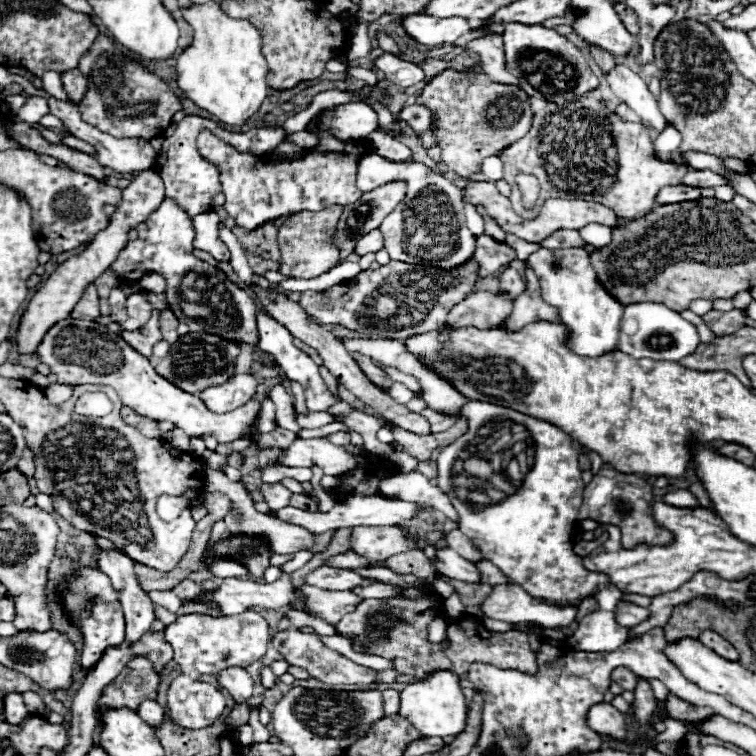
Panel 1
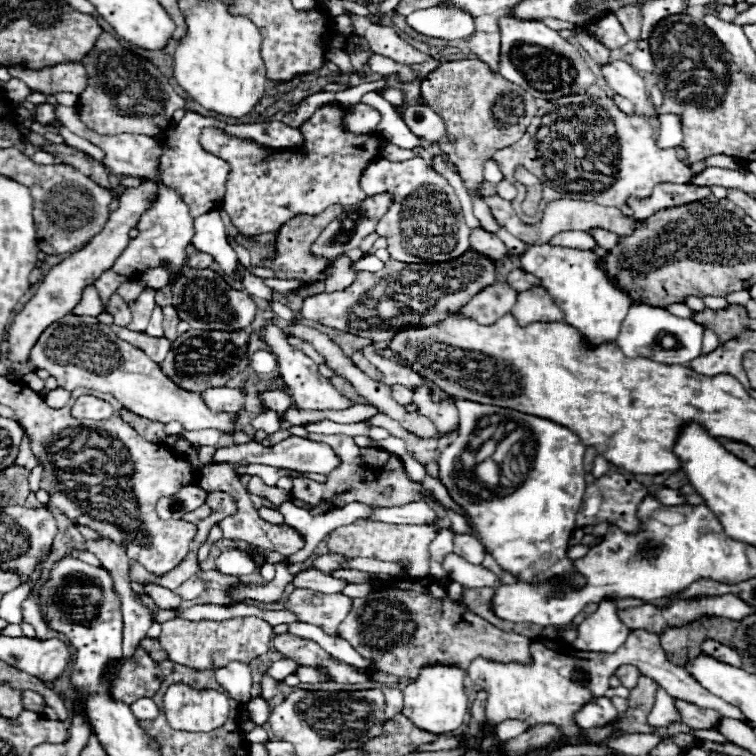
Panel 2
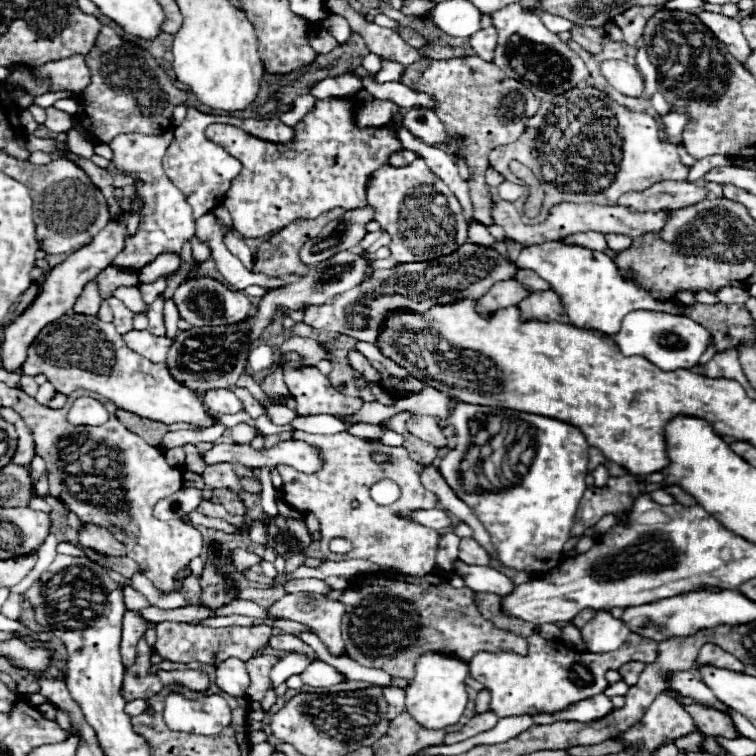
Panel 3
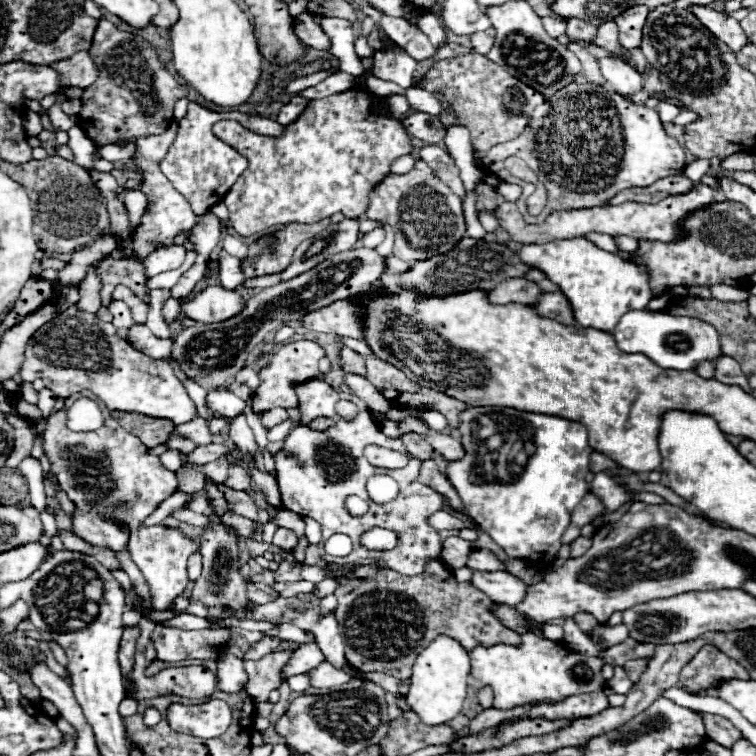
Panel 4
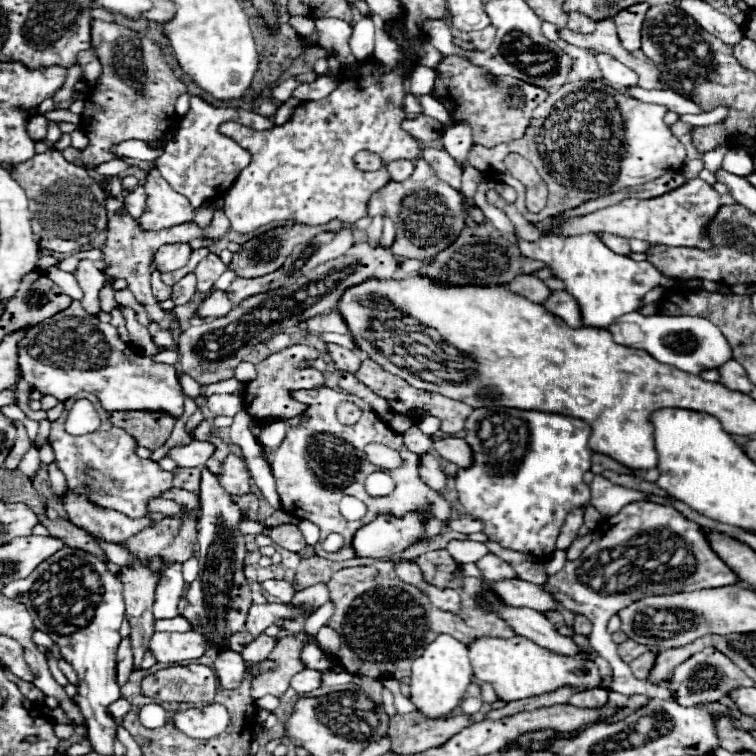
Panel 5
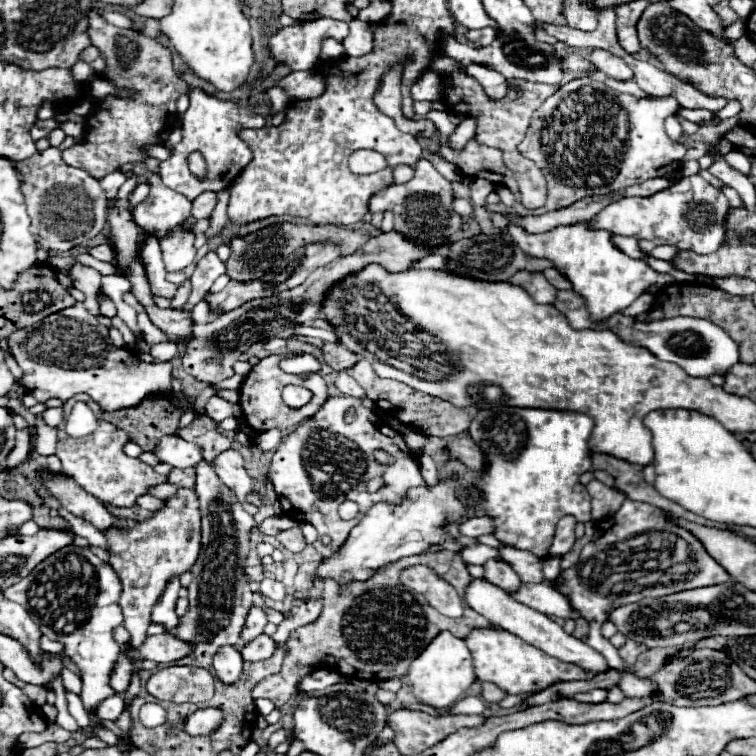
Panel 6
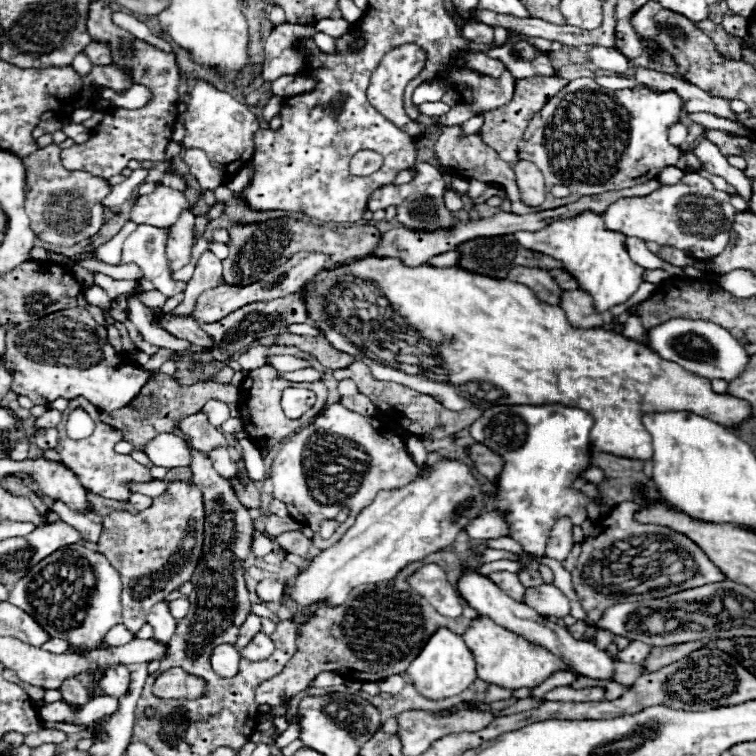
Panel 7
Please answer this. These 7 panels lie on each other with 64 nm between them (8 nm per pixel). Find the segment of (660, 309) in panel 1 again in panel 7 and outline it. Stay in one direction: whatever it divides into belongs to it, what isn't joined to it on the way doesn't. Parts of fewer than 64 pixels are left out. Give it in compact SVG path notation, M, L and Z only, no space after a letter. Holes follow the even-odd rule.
M672 318L664 324L658 324L648 330L650 332L650 348L660 354L666 360L672 360L680 364L682 368L696 372L708 380L720 378L726 382L732 382L746 370L750 364L750 356L746 354L744 346L722 326L706 320L684 320L684 318Z

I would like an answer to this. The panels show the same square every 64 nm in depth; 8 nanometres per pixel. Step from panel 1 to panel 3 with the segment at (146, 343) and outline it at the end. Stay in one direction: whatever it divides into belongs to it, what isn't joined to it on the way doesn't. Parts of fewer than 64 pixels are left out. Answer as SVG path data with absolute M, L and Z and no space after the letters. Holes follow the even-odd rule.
M158 294L148 310L148 330L156 336L166 336L166 326L164 326L164 316L162 316L164 302L166 300L162 298L162 294Z

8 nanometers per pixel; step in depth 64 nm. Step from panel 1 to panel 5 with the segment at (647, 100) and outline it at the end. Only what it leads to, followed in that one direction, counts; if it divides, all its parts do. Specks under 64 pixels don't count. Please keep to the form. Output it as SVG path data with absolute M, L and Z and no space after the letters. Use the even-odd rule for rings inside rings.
M598 52L594 58L596 58L596 62L598 62L598 68L600 68L602 76L604 76L612 86L626 88L626 86L636 86L636 84L638 84L638 76L636 76L628 66L624 66L622 62L618 62L616 58L610 58L610 56L604 54L604 52Z

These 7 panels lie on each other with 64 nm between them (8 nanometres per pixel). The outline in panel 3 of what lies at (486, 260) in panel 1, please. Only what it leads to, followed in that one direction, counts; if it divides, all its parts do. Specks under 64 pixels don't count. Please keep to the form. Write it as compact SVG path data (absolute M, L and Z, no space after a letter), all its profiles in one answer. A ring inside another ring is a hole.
M472 220L472 222L470 222L470 228L468 228L468 242L476 242L476 244L492 246L492 244L494 244L494 238L488 234L486 226L482 226L480 222Z

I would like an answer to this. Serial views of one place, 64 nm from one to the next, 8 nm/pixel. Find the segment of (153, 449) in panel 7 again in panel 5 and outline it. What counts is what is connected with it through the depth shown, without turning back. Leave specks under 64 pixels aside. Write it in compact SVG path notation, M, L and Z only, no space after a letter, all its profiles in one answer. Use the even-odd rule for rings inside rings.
M190 442L188 446L176 446L168 450L166 456L170 456L178 468L200 468L206 464L206 460L212 456L214 446L208 442Z

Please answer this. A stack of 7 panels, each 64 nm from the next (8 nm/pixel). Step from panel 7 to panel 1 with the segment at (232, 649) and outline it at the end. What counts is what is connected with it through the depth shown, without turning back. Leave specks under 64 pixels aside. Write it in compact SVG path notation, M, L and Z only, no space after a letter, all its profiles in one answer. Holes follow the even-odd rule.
M232 666L230 670L222 670L222 674L218 674L216 678L218 678L218 684L234 698L236 704L248 702L252 698L252 678L240 666Z

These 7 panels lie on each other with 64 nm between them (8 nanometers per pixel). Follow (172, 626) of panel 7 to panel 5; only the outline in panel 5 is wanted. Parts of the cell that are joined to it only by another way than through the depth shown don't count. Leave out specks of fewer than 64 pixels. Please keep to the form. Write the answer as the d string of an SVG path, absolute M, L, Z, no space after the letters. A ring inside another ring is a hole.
M182 564L170 566L158 582L156 598L154 598L154 618L166 620L178 616L178 600L182 598L186 584L182 580Z

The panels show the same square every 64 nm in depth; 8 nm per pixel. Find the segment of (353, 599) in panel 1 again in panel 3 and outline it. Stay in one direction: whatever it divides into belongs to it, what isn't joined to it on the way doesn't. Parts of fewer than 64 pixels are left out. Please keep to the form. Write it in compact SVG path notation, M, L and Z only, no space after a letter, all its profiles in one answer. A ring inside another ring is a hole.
M298 592L282 596L266 610L274 618L292 620L312 628L334 658L342 656L344 640L340 632L340 620L344 614L344 606L340 602L328 602L324 594Z

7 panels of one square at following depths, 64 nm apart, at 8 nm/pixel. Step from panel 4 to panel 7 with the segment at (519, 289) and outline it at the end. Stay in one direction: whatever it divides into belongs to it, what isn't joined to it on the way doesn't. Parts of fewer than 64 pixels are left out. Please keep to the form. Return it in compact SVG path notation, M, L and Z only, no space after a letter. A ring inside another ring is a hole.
M518 266L518 270L510 270L510 280L532 288L542 302L558 304L562 288L550 276L550 270L530 270L526 266Z

